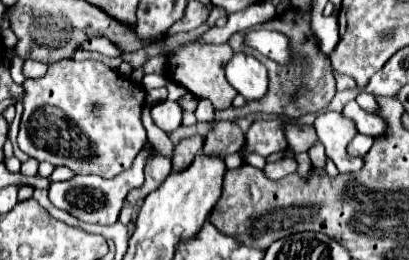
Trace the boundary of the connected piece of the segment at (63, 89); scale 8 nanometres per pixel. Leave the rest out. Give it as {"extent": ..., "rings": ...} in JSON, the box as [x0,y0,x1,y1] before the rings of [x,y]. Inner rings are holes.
{"extent":[19,58,147,178],"rings":[[[65,58],[61,62],[49,64],[47,74],[41,78],[27,78],[23,82],[25,98],[23,116],[19,128],[19,148],[39,160],[51,162],[53,166],[67,166],[75,174],[97,174],[103,178],[113,178],[115,174],[127,170],[133,164],[137,152],[147,144],[147,132],[141,122],[141,110],[145,106],[145,88],[141,82],[123,78],[117,70],[103,66],[99,60],[77,62]],[[93,104],[99,104],[99,110],[93,112]]]}

